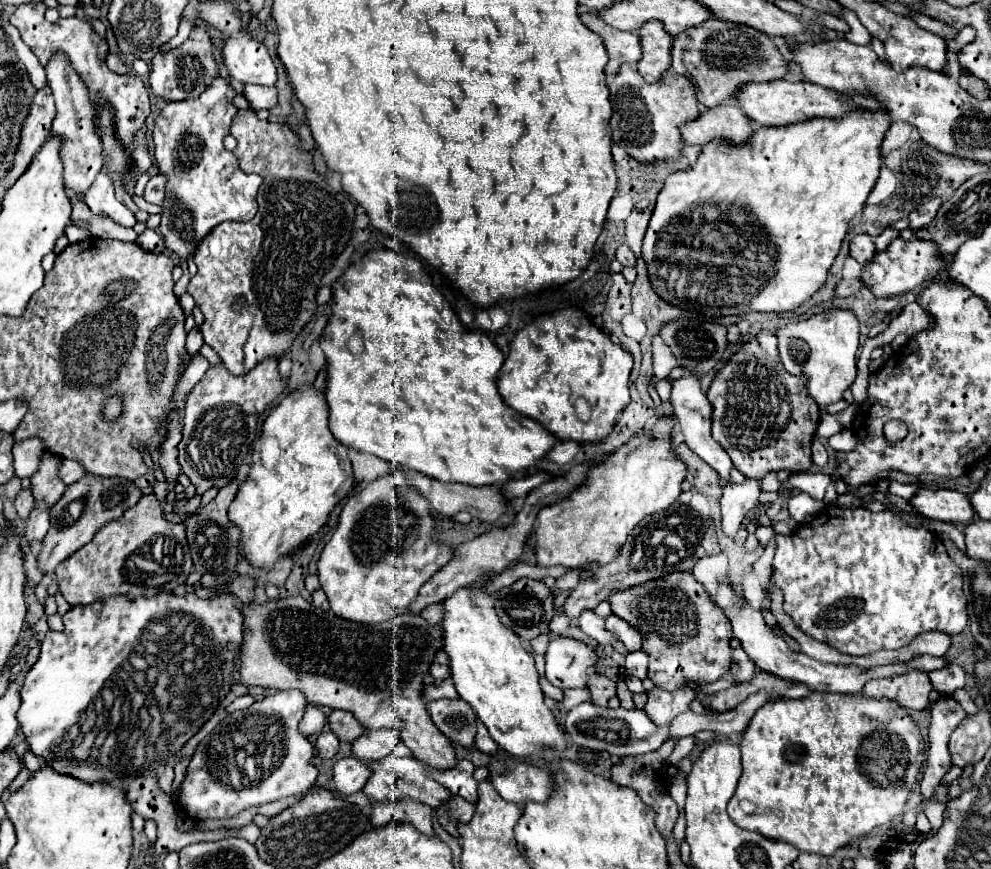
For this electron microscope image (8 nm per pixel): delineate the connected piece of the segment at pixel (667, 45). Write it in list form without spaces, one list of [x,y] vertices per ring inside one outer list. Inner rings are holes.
[[[649,20],[641,26],[639,40],[643,56],[637,62],[637,70],[647,82],[655,82],[671,64],[671,36],[663,32],[659,22]]]

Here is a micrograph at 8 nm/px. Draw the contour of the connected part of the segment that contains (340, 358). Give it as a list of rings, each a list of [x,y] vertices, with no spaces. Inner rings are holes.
[[[381,248],[381,250],[367,252],[361,258],[361,262],[351,262],[333,284],[331,314],[329,314],[329,322],[323,330],[323,334],[319,338],[319,346],[325,352],[325,360],[327,360],[327,364],[325,364],[327,390],[325,392],[327,392],[327,404],[329,404],[329,428],[333,432],[333,436],[347,448],[361,450],[361,452],[373,454],[377,458],[385,458],[389,462],[401,464],[403,468],[419,470],[439,482],[445,482],[445,484],[459,482],[459,484],[469,484],[469,486],[489,486],[489,484],[497,484],[497,482],[507,482],[513,478],[513,474],[531,468],[557,442],[555,436],[551,436],[539,422],[525,418],[519,412],[515,412],[513,408],[507,408],[507,404],[503,404],[503,400],[497,392],[497,386],[495,386],[495,378],[497,378],[497,372],[505,360],[505,354],[493,344],[493,340],[489,336],[479,336],[479,332],[463,332],[463,326],[459,324],[459,318],[451,310],[449,302],[435,288],[435,284],[431,282],[431,276],[423,268],[423,264],[413,256],[405,256],[395,250]]]

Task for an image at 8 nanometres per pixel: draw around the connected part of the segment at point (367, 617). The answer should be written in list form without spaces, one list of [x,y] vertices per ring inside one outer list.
[[[405,472],[381,476],[347,500],[339,516],[339,526],[317,564],[321,588],[327,594],[335,616],[359,624],[379,624],[407,612],[407,604],[415,600],[415,592],[419,592],[419,588],[451,560],[451,548],[435,542],[435,520],[431,518],[429,508],[425,498],[407,488]]]

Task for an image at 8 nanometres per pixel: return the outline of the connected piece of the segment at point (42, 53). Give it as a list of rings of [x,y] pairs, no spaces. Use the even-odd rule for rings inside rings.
[[[33,2],[19,6],[9,22],[19,30],[23,42],[33,50],[33,54],[39,58],[41,66],[47,66],[47,62],[53,58],[53,54],[65,54],[69,66],[79,74],[79,78],[85,82],[87,90],[89,90],[89,102],[95,108],[95,112],[99,110],[101,104],[109,104],[113,108],[113,128],[115,128],[115,138],[121,142],[121,146],[127,150],[127,154],[133,160],[133,140],[135,134],[145,126],[145,120],[151,112],[149,106],[149,94],[145,84],[141,82],[141,78],[135,76],[119,76],[115,72],[111,72],[105,64],[105,56],[109,52],[109,46],[105,42],[105,38],[101,38],[87,20],[79,20],[75,16],[59,20],[55,24],[51,24],[44,18],[42,10],[43,2]]]

